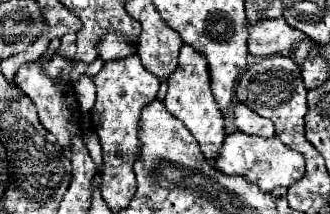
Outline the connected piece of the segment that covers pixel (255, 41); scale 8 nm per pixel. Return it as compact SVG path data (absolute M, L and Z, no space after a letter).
M283 17L261 19L253 25L247 23L247 29L247 49L253 57L271 57L275 53L289 51L293 41L301 41L301 37L305 37L303 33L297 33L297 29L291 29Z

